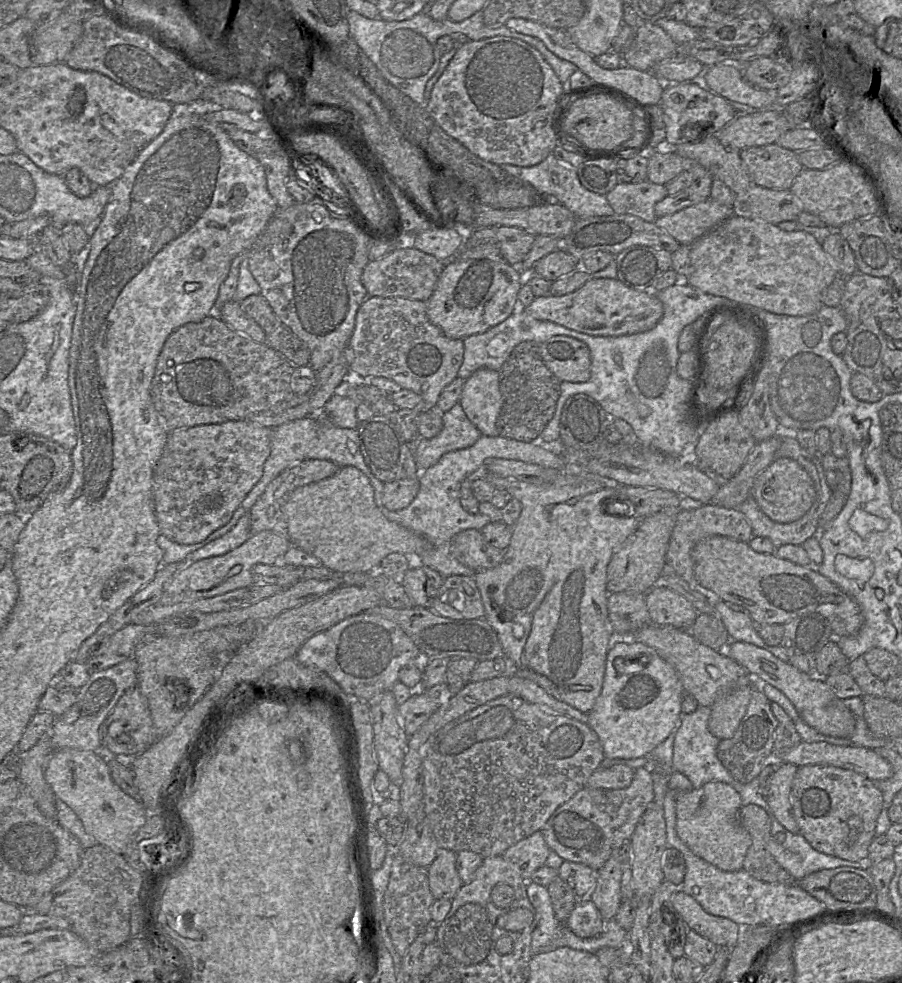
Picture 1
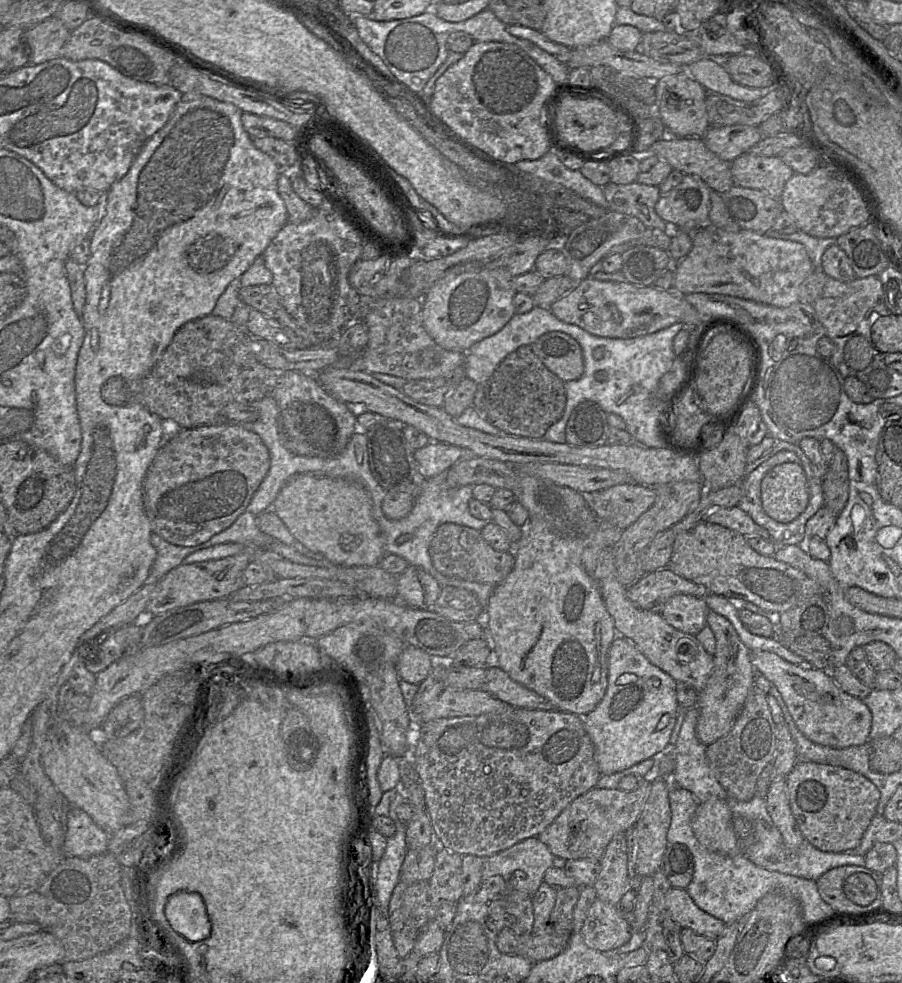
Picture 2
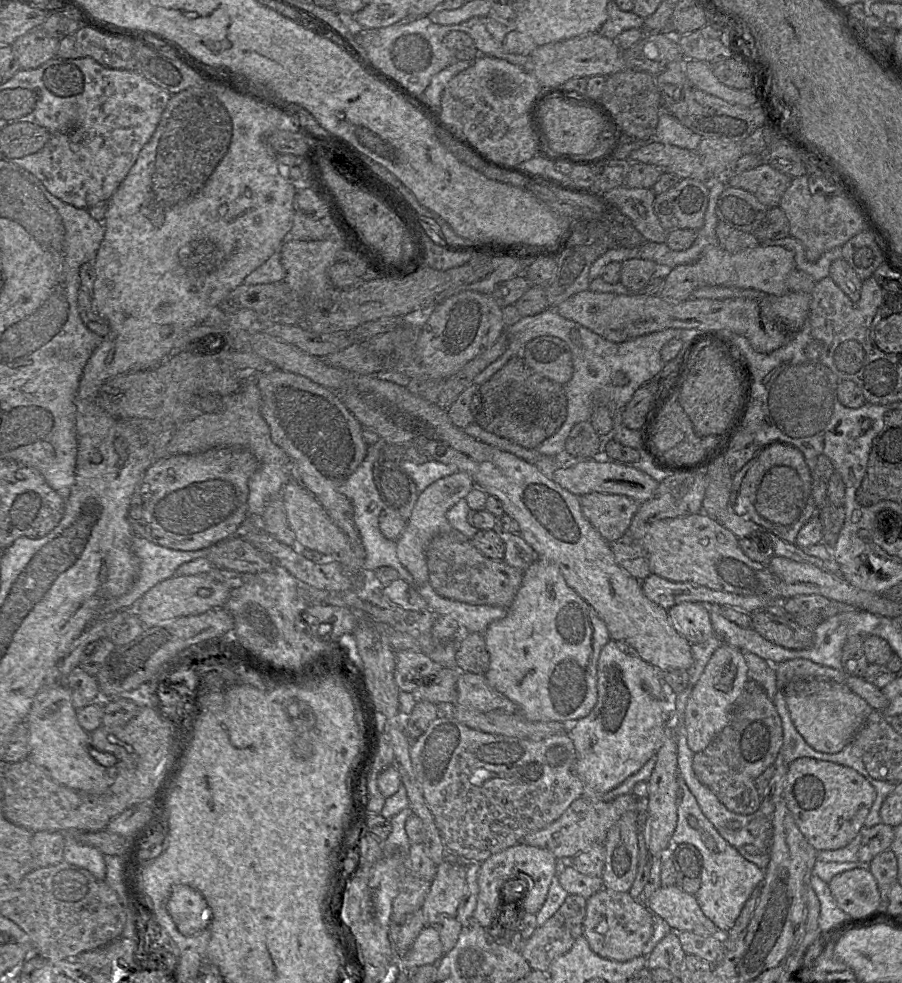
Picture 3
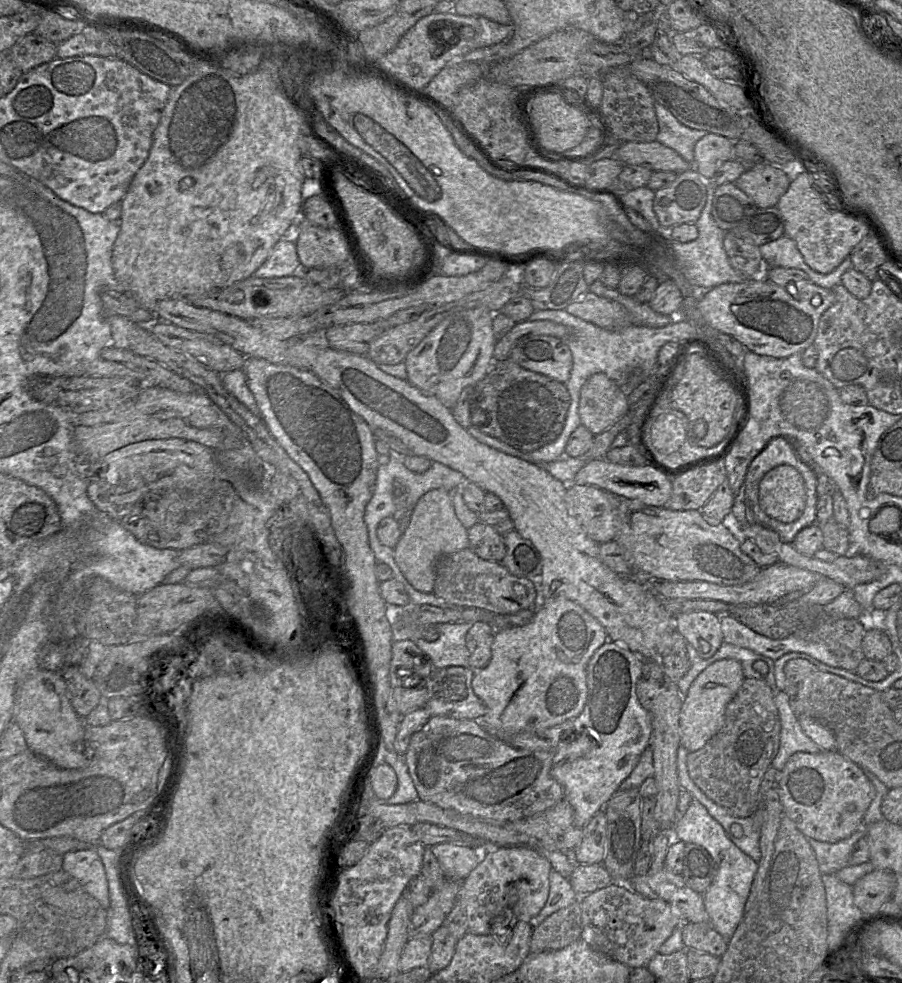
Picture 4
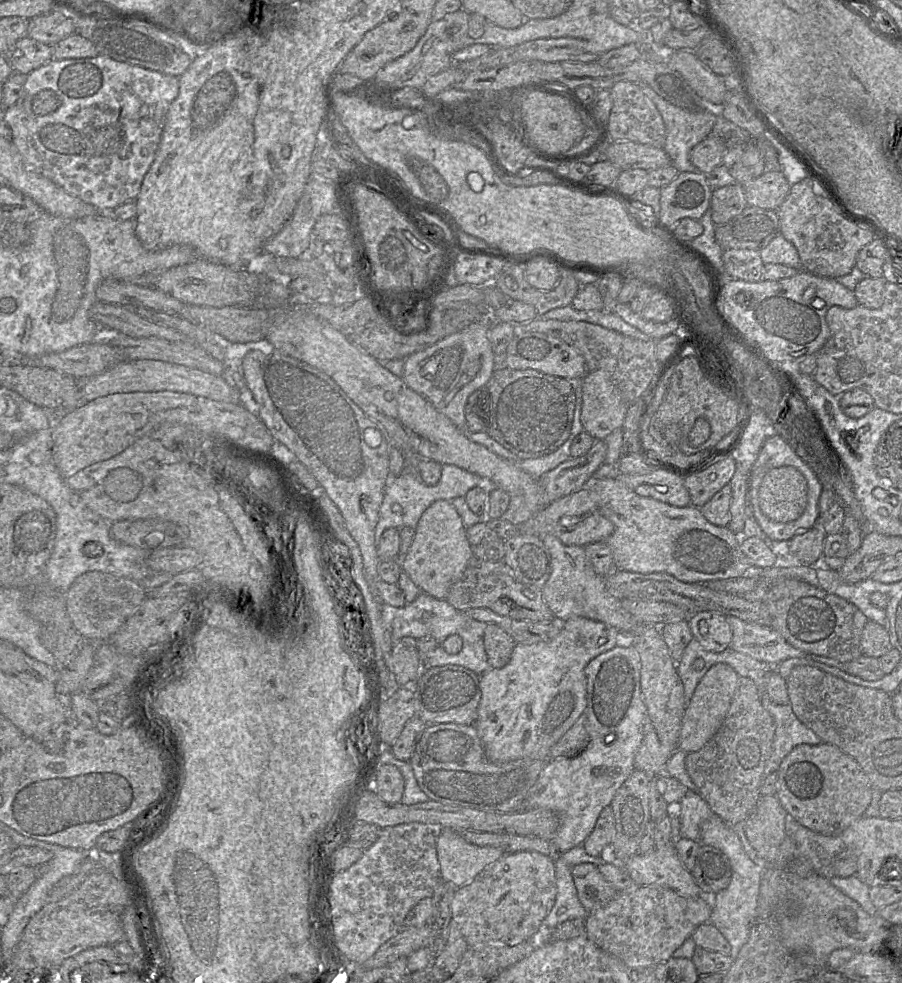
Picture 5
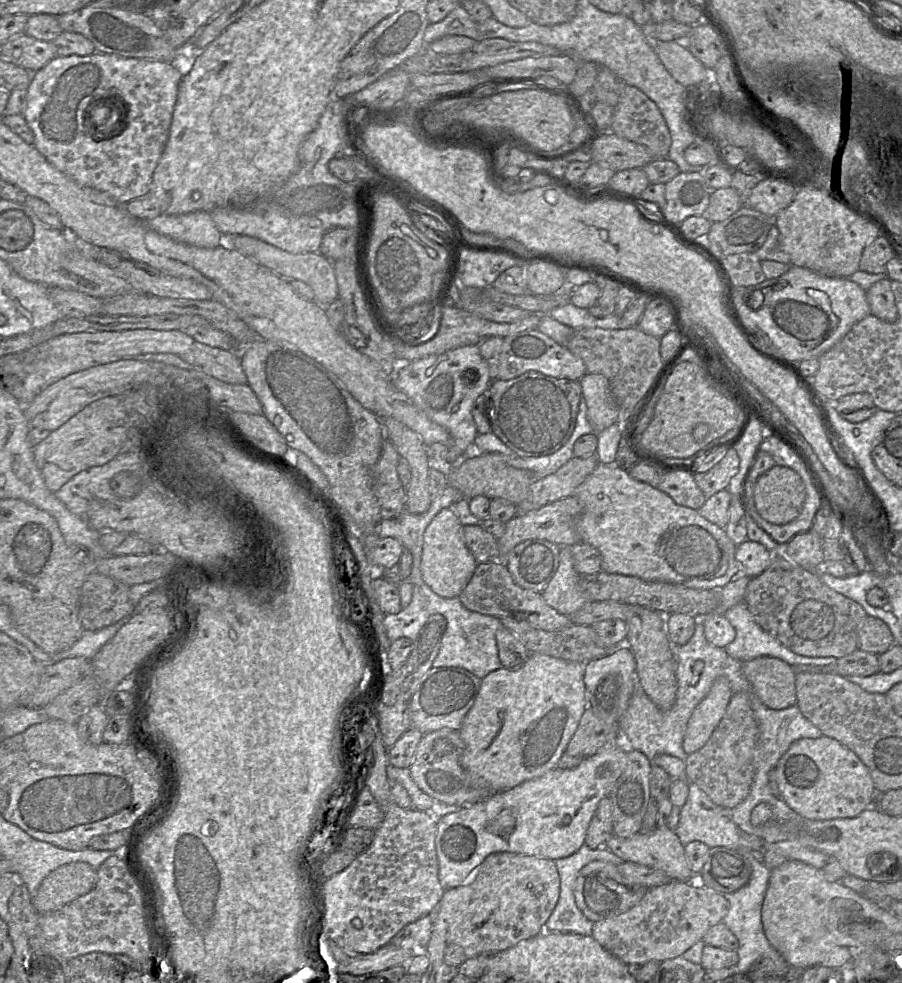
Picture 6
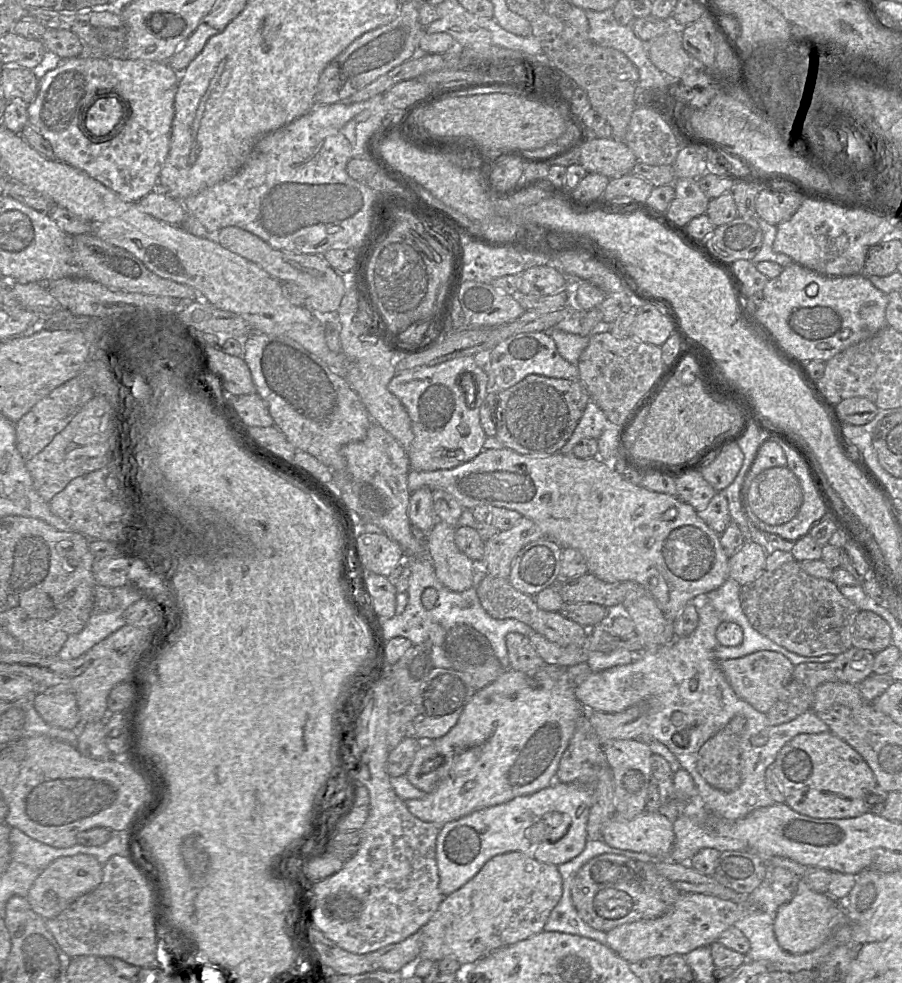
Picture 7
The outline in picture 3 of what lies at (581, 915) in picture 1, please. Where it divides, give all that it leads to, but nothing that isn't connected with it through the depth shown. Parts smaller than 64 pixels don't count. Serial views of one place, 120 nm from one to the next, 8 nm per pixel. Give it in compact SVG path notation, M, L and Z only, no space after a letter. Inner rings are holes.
M602 888L587 898L583 935L592 951L604 958L625 962L643 955L644 946L653 934L653 925L653 913L645 902L633 898L629 892Z

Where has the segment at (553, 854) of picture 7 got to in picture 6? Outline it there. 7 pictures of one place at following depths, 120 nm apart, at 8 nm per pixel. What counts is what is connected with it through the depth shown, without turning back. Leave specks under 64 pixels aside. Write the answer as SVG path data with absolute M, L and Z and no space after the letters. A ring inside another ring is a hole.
M619 738L595 755L583 758L574 768L554 768L514 788L498 792L484 801L460 807L450 813L442 813L437 817L435 838L440 884L445 890L465 885L486 857L493 853L511 852L551 860L572 855L585 843L587 829L599 801L609 795L625 764L626 745Z

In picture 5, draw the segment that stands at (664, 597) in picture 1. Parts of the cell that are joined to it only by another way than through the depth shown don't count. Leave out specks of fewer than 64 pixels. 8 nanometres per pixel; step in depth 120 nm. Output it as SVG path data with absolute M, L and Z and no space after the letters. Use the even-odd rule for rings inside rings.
M700 611L687 618L693 637L710 652L722 652L732 640L732 630L726 616L714 611Z

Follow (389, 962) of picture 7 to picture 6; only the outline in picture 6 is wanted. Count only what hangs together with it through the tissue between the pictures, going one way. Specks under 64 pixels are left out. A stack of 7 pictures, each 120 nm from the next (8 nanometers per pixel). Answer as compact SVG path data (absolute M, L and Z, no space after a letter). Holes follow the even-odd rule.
M427 914L418 920L404 926L394 937L390 944L406 950L413 950L414 955L425 954L428 956L426 946L432 931L432 918Z

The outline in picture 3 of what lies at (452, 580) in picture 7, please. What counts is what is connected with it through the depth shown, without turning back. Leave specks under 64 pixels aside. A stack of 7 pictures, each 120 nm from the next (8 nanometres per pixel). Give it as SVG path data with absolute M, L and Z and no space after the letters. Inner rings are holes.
M458 471L436 480L419 493L410 518L396 541L397 557L413 576L415 584L429 581L426 562L427 545L435 535L454 530L446 518L446 513L460 499L465 498L474 486L474 482L467 473Z

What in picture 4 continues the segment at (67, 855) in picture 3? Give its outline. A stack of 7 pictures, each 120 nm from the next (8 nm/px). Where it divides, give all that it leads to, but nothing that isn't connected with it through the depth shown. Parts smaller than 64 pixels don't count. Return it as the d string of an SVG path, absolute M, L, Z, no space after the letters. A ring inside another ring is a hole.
M95 847L65 853L62 870L75 877L86 892L96 898L105 909L109 908L106 871Z

